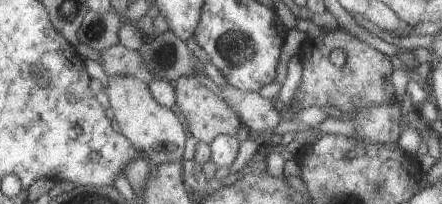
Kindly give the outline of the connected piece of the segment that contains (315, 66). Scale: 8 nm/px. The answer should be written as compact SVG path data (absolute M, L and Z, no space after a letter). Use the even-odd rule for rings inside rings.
M335 27L324 31L323 35L312 39L307 37L301 44L297 55L299 61L303 64L303 75L300 85L294 93L290 103L281 109L283 119L292 119L286 117L286 110L293 109L293 101L298 100L301 103L301 109L318 108L324 105L330 105L343 113L344 116L352 115L353 112L361 106L371 104L386 104L394 101L394 83L392 83L392 73L394 73L395 59L380 53L372 45L364 43L350 35L348 31ZM334 49L341 49L348 55L348 62L345 67L336 67L330 59Z

